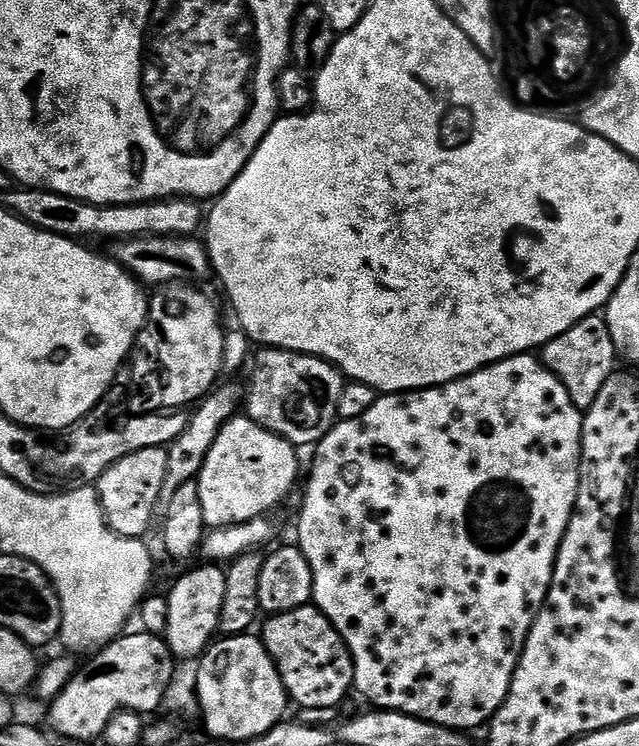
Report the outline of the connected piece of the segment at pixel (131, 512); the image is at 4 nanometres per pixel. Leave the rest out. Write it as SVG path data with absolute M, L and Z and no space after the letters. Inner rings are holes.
M151 448L150 450L138 450L130 453L126 458L114 462L98 481L98 491L100 501L104 507L104 517L108 519L108 525L119 534L119 536L143 537L144 531L152 524L152 515L158 512L157 504L159 495L162 491L162 482L166 482L166 458L168 457L167 448Z

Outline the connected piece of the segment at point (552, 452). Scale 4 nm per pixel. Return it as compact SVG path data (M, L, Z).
M532 354L511 356L498 361L496 364L489 364L486 368L471 372L469 376L463 376L461 380L441 384L438 388L421 388L414 392L377 395L374 406L370 406L370 410L366 410L366 414L362 414L358 418L340 420L333 424L329 432L320 439L319 444L315 445L316 457L312 460L312 473L308 476L308 485L304 488L304 505L300 508L300 541L298 541L298 547L300 553L306 558L306 562L310 562L310 570L314 574L312 599L315 607L319 608L320 613L335 626L338 634L343 638L344 644L348 647L348 653L352 656L355 691L357 693L360 691L372 703L369 705L375 706L377 709L389 712L405 712L406 715L416 716L419 720L428 720L431 724L457 730L480 727L483 729L491 721L492 715L504 705L504 700L508 697L508 691L512 685L512 675L520 661L526 638L534 626L536 616L540 613L541 608L545 607L548 591L552 585L556 555L568 529L572 512L576 508L578 486L580 485L580 447L582 446L582 430L584 429L582 409L574 406L570 394L566 394L566 386L562 386L560 379L547 368L543 359L536 357L535 360L534 357L535 355Z

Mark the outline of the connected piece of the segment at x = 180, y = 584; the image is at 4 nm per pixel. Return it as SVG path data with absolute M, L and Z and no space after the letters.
M204 566L188 572L167 593L170 606L170 622L164 631L164 639L173 657L195 660L204 655L209 644L220 631L222 602L226 598L226 571L220 566Z

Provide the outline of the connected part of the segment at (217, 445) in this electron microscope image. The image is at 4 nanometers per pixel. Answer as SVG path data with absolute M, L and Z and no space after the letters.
M237 414L228 420L214 438L198 477L205 525L209 529L229 528L267 517L268 511L278 507L296 484L300 472L296 452L291 442L258 426L247 415Z

